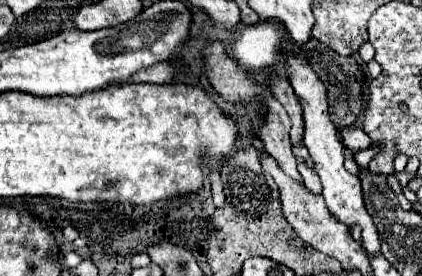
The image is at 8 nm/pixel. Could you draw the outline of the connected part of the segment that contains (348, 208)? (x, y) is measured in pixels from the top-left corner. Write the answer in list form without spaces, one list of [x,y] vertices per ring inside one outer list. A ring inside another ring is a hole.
[[[291,55],[291,57],[287,57],[287,65],[289,65],[287,71],[291,75],[291,85],[293,85],[295,93],[299,95],[299,99],[303,103],[303,111],[305,111],[305,137],[303,137],[303,143],[309,149],[311,159],[315,161],[315,171],[321,177],[323,197],[327,201],[327,207],[333,213],[333,217],[339,219],[349,229],[353,229],[355,225],[361,227],[361,243],[363,243],[363,247],[365,247],[365,251],[369,255],[381,255],[381,237],[379,237],[379,231],[377,231],[371,215],[367,213],[367,209],[363,205],[359,177],[347,173],[347,169],[343,167],[343,159],[345,159],[343,157],[343,143],[337,137],[335,125],[329,121],[325,87],[323,87],[323,83],[319,81],[319,77],[313,73],[311,65],[305,59]]]

